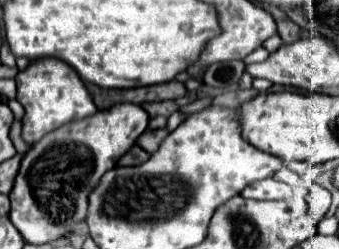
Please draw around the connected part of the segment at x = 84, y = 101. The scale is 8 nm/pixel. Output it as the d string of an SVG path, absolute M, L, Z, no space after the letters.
M41 58L41 62L31 62L23 72L17 74L17 100L25 108L23 116L23 140L27 144L39 142L45 134L57 130L63 124L69 124L73 118L81 120L97 112L85 84L79 74L57 58Z

